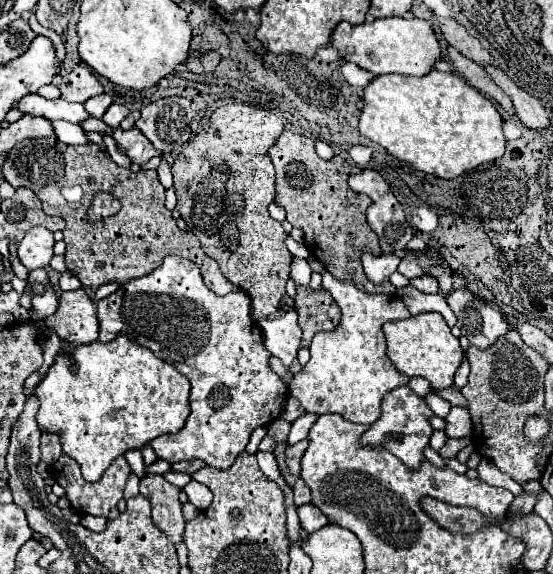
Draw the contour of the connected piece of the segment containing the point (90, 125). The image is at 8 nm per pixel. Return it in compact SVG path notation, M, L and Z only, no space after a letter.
M86 119L84 123L82 123L82 127L86 129L86 131L96 131L96 133L108 133L108 135L112 135L112 129L104 123L104 121L100 121L100 119Z

